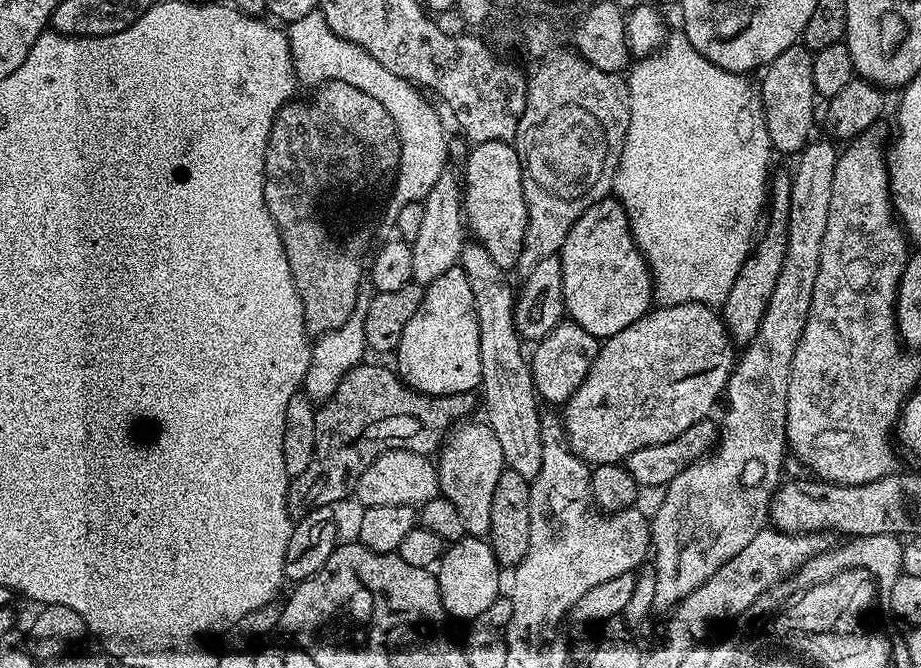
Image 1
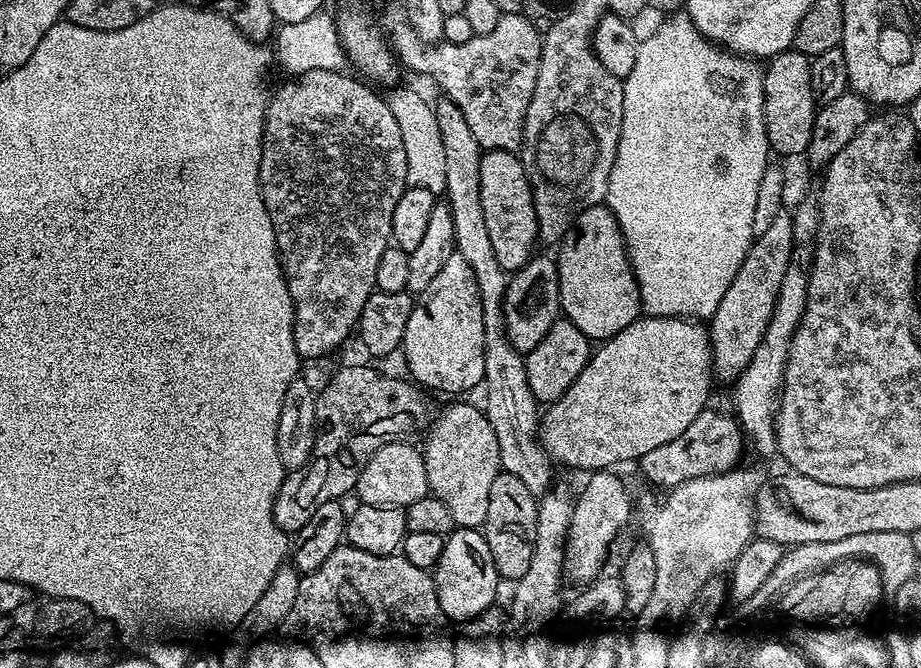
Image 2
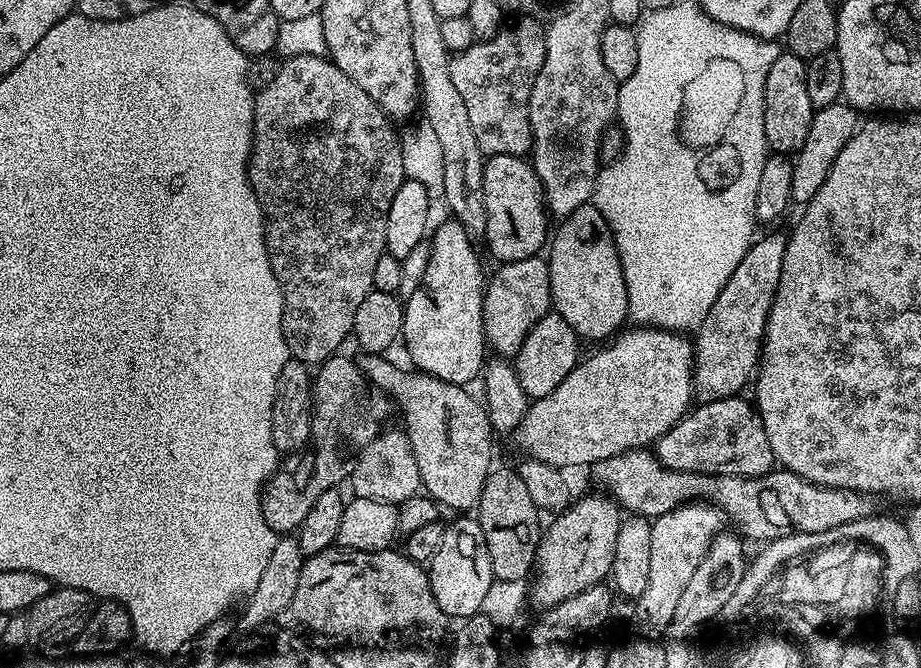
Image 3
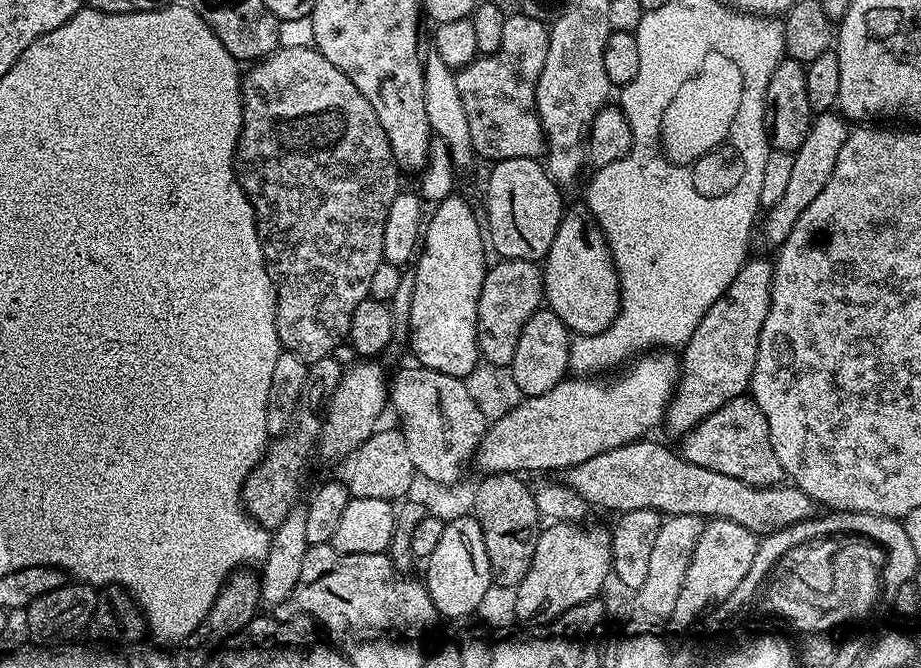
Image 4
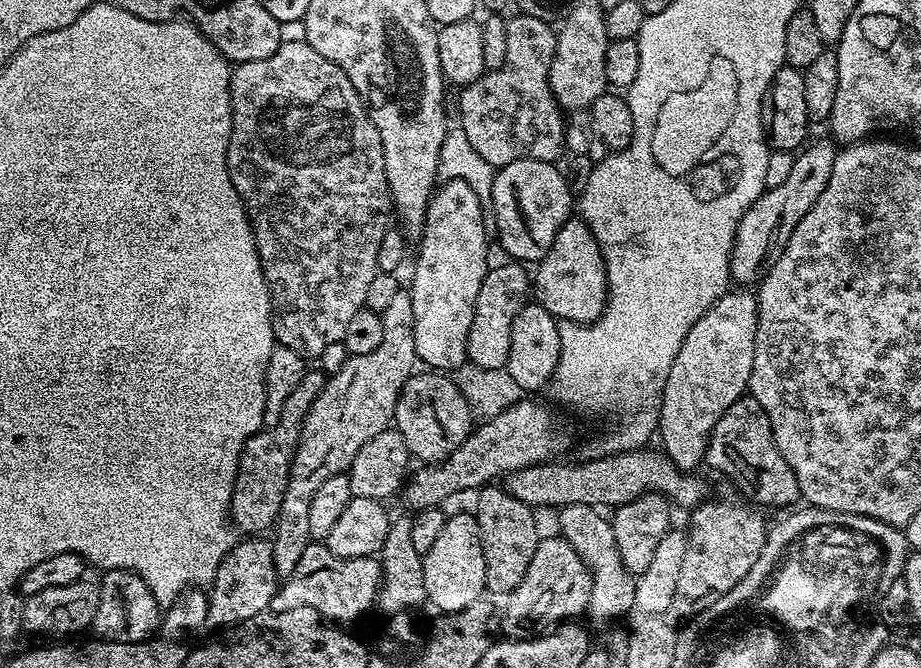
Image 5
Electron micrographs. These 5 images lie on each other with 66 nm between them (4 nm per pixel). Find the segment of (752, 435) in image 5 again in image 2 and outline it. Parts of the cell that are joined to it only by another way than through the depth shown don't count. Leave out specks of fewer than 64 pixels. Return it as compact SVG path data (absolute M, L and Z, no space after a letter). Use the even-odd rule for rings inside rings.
M709 406L678 434L666 446L658 446L650 450L638 462L638 468L644 471L644 476L652 484L657 484L663 490L678 487L684 480L693 480L703 476L713 476L719 472L731 472L741 463L740 455L746 449L746 437L740 421L735 415L727 416L724 412L715 412L715 407Z

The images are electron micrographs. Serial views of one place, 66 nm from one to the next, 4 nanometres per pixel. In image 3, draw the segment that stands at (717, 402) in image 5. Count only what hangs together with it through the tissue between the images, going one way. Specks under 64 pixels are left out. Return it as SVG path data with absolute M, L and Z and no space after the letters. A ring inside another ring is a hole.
M772 232L769 236L753 239L746 250L746 258L738 262L730 282L722 286L710 314L694 332L694 371L692 382L697 401L709 404L741 395L744 383L757 371L762 360L764 331L768 315L782 278L782 258L786 258L788 236Z

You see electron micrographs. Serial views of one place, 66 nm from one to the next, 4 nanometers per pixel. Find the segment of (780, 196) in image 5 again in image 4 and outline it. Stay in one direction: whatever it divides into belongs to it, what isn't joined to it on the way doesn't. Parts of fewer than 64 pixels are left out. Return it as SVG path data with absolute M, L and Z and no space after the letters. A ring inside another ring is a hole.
M835 111L819 113L813 119L806 142L802 142L800 149L793 155L793 169L786 192L778 199L776 205L769 207L763 213L762 224L764 220L766 243L773 246L784 244L790 230L794 230L794 222L798 222L802 210L806 210L806 206L810 206L810 202L814 202L814 198L822 194L822 186L826 186L826 182L830 182L830 174L834 174L834 162L838 158L838 150L842 150L849 131L849 121Z

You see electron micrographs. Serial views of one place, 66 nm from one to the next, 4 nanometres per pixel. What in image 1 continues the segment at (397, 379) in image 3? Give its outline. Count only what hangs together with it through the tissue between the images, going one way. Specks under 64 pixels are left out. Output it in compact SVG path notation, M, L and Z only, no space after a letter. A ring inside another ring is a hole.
M465 421L455 425L445 439L436 460L440 493L453 502L463 520L463 531L470 536L487 537L490 528L491 503L495 487L506 470L502 446L487 423Z

